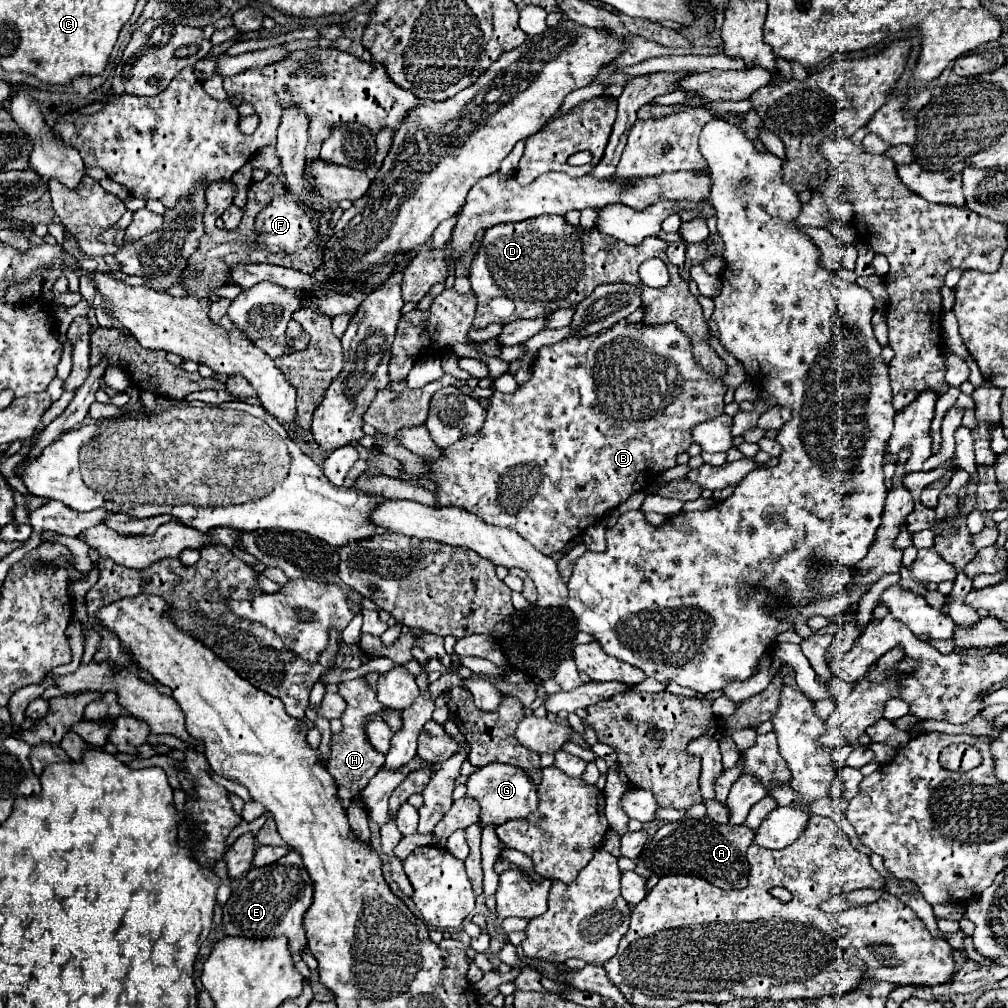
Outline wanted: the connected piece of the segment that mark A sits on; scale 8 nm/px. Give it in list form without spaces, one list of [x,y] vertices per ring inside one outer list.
[[[678,820],[664,824],[656,830],[654,838],[646,842],[638,864],[636,874],[650,876],[668,876],[668,874],[692,874],[710,880],[712,884],[726,888],[736,884],[736,888],[744,888],[748,884],[748,860],[746,850],[754,840],[754,830],[748,826],[732,826],[732,824],[714,824],[710,820]]]

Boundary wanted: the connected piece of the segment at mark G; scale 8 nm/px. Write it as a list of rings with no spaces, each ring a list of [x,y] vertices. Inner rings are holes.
[[[490,762],[486,766],[480,766],[476,772],[468,776],[466,798],[474,798],[480,804],[480,820],[478,820],[480,828],[500,826],[508,820],[526,818],[538,808],[538,792],[532,778],[520,768],[500,762]]]

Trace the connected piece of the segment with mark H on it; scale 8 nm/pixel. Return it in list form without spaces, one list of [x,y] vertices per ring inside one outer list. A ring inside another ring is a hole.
[[[356,678],[356,680],[350,680],[350,682],[340,682],[338,694],[346,700],[346,710],[344,710],[344,716],[340,718],[342,724],[344,724],[344,730],[338,732],[338,734],[332,734],[332,742],[330,742],[332,750],[330,750],[330,760],[328,760],[326,768],[332,774],[332,778],[336,780],[338,798],[342,802],[350,802],[360,794],[360,790],[366,788],[368,780],[384,766],[384,754],[376,752],[368,744],[366,734],[364,734],[366,716],[382,710],[384,706],[376,700],[376,692],[362,678]]]

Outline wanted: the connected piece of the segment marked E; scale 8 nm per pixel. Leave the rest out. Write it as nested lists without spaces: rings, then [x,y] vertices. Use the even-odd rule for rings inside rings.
[[[290,850],[278,862],[268,864],[266,868],[252,868],[246,876],[242,876],[238,888],[232,892],[228,902],[224,904],[222,928],[228,936],[244,936],[244,938],[288,938],[288,950],[292,954],[302,952],[308,944],[304,932],[304,912],[308,912],[314,896],[314,884],[304,868],[302,856],[296,850]]]

